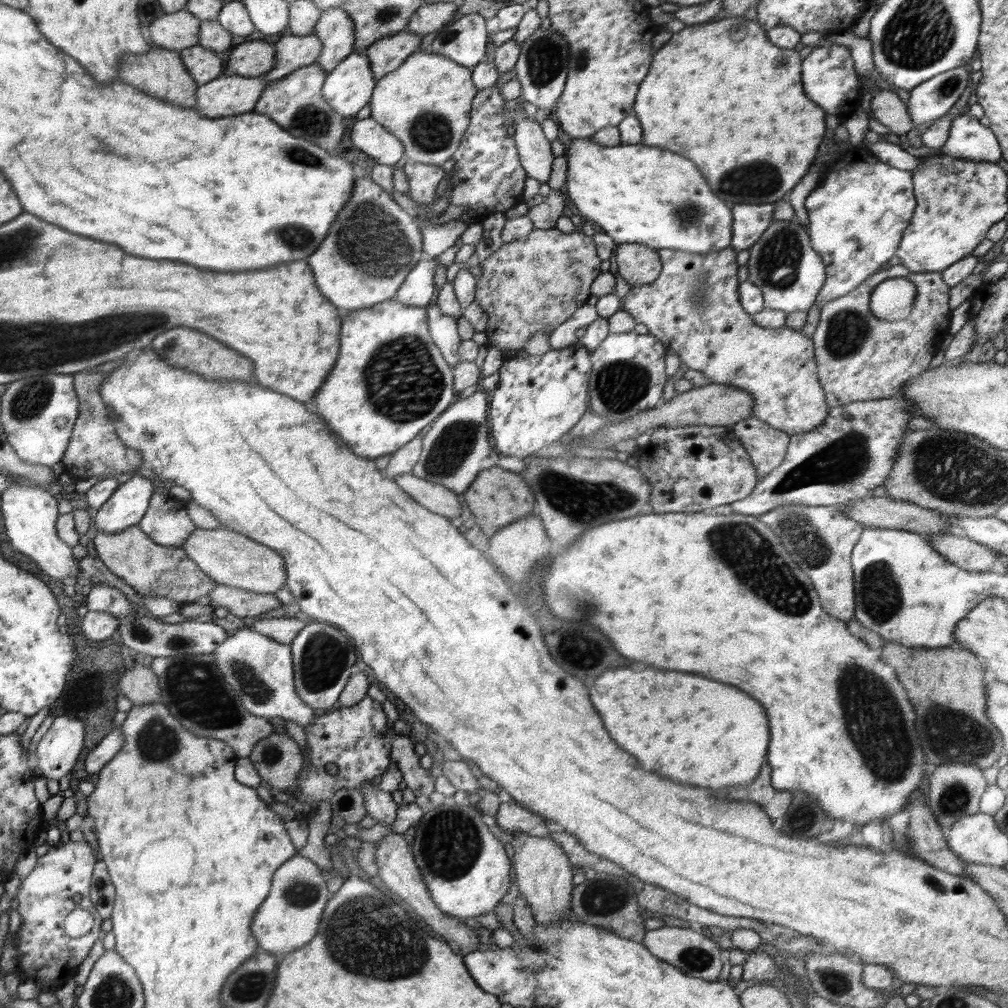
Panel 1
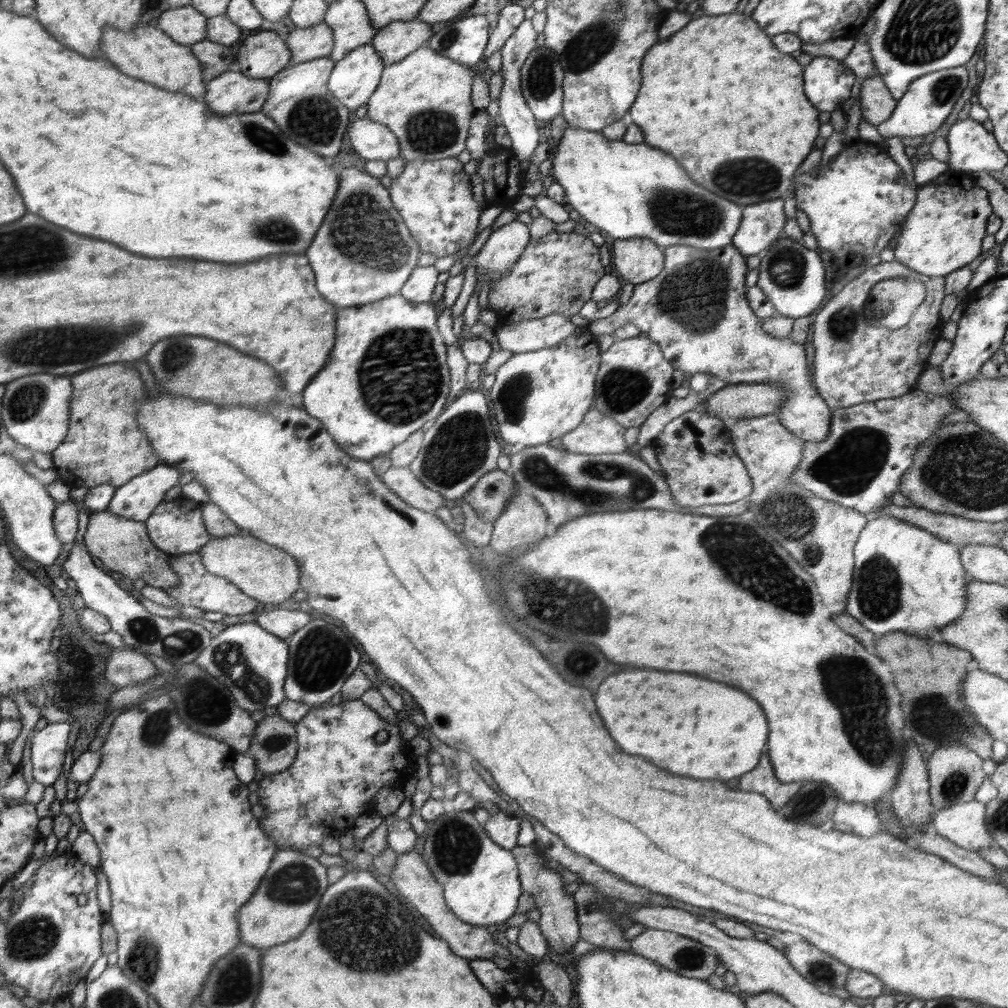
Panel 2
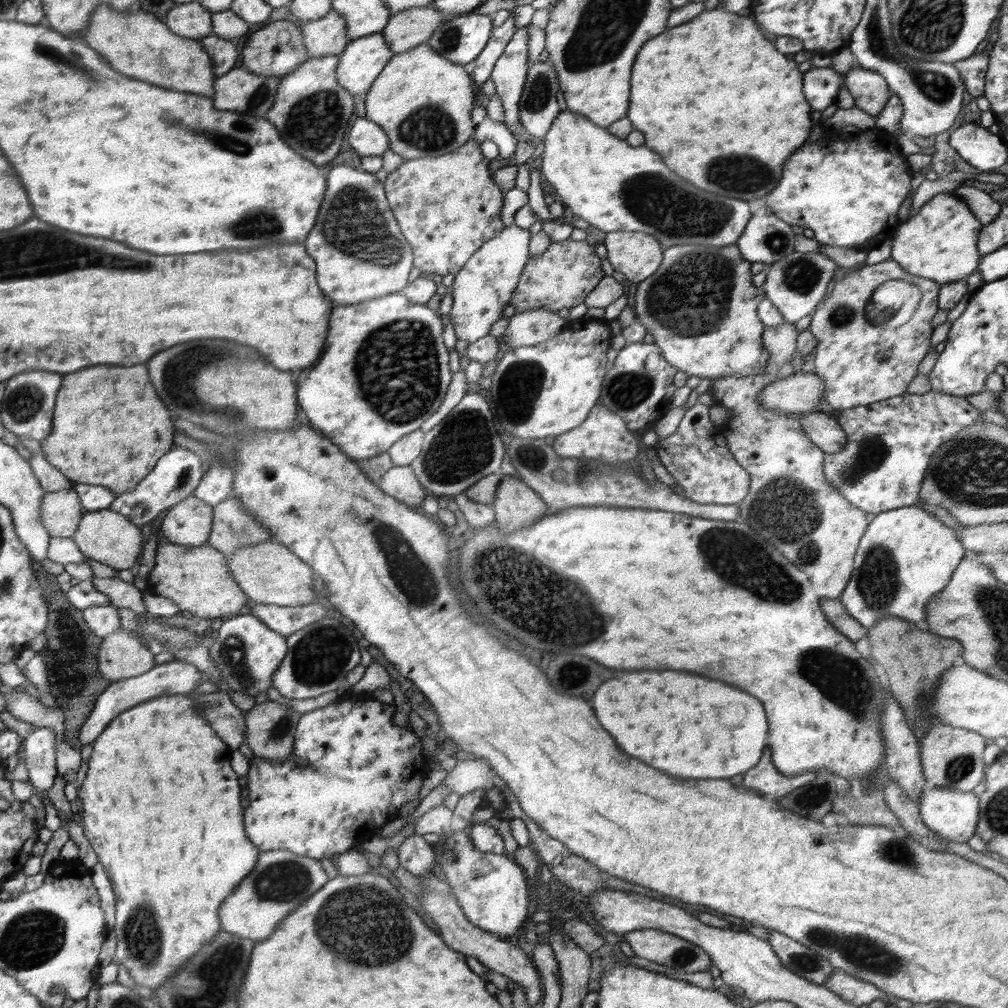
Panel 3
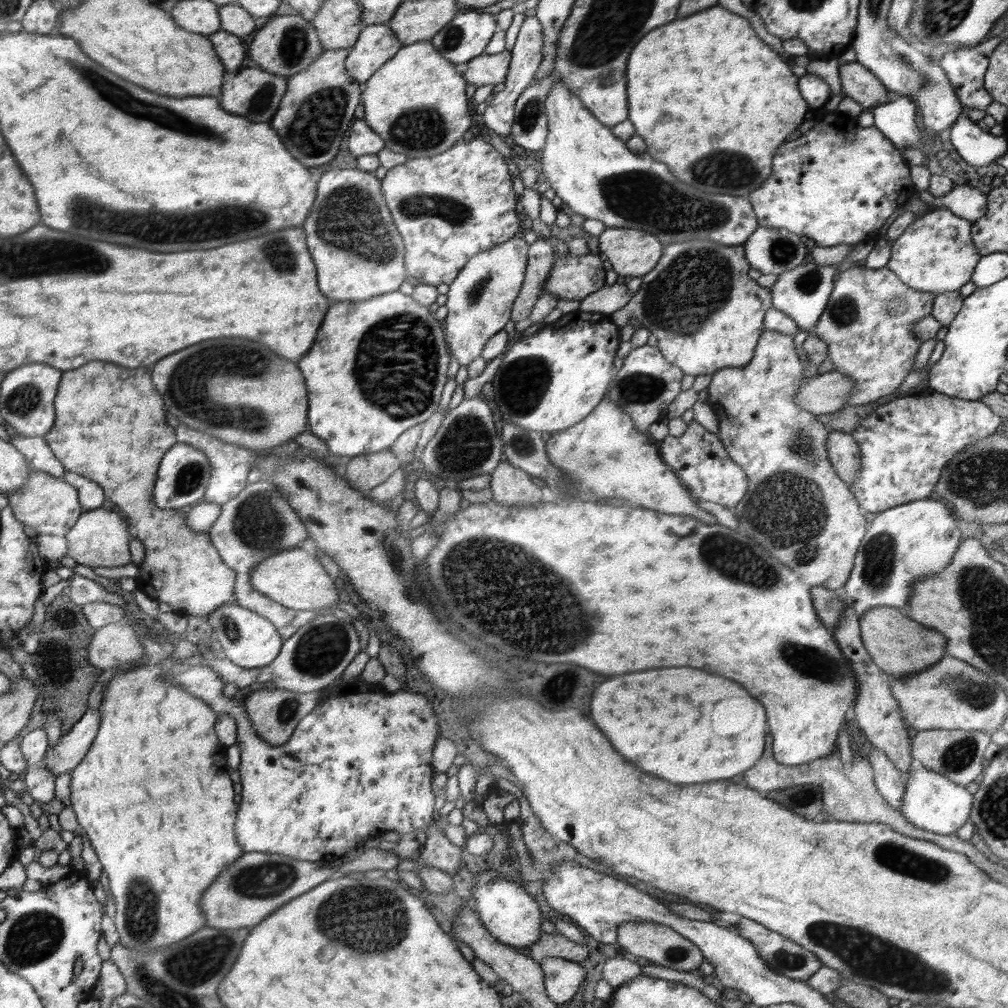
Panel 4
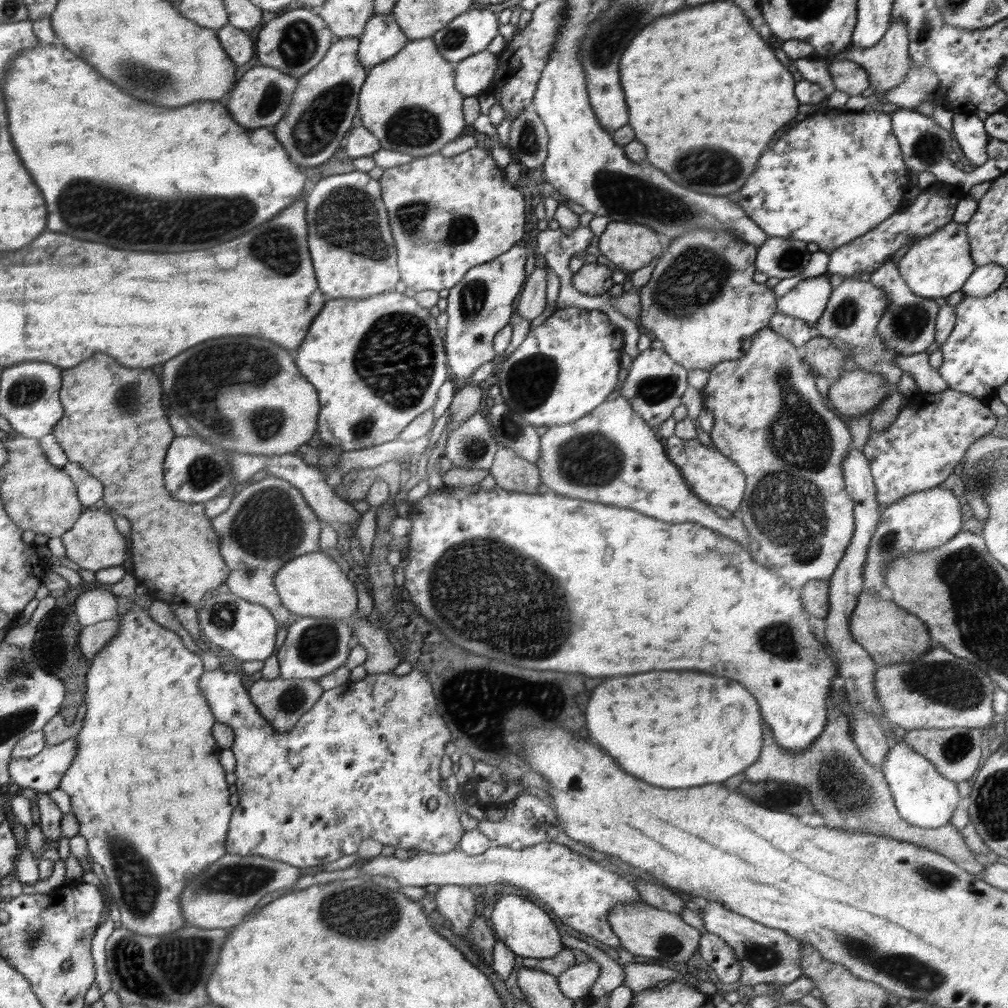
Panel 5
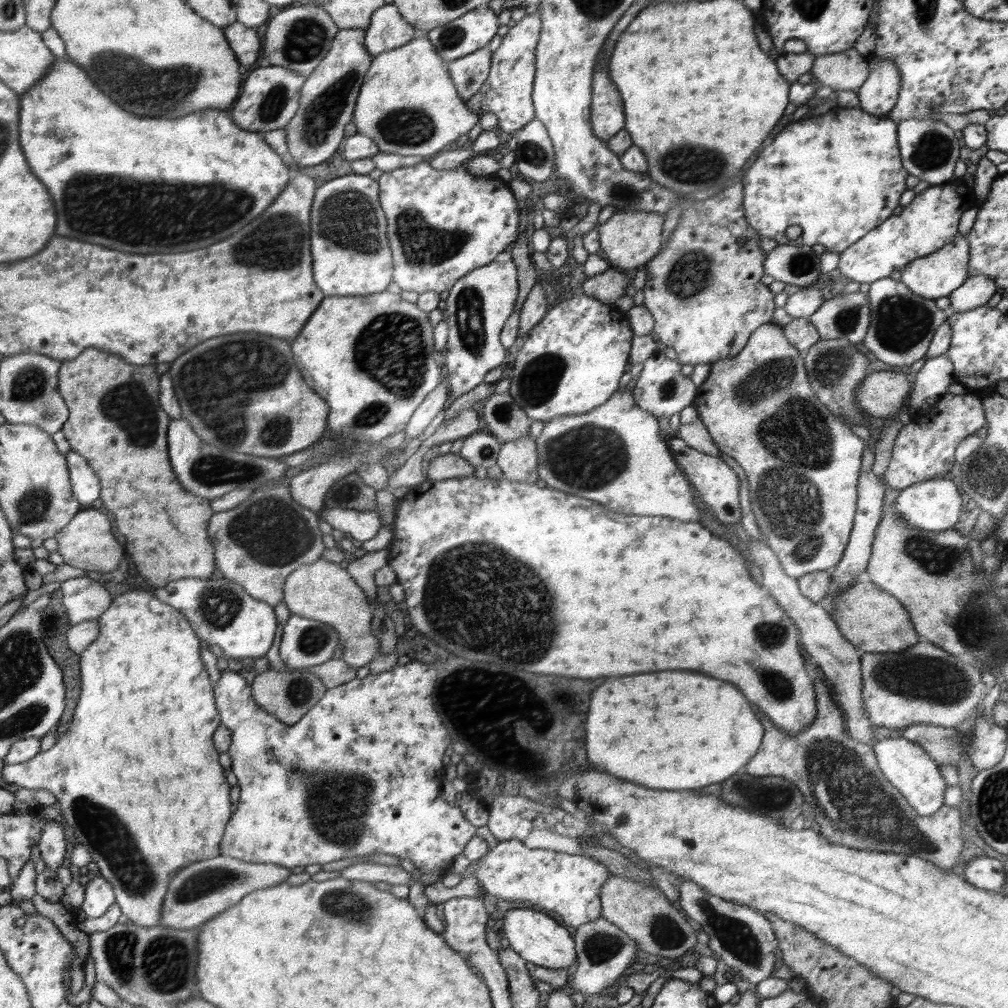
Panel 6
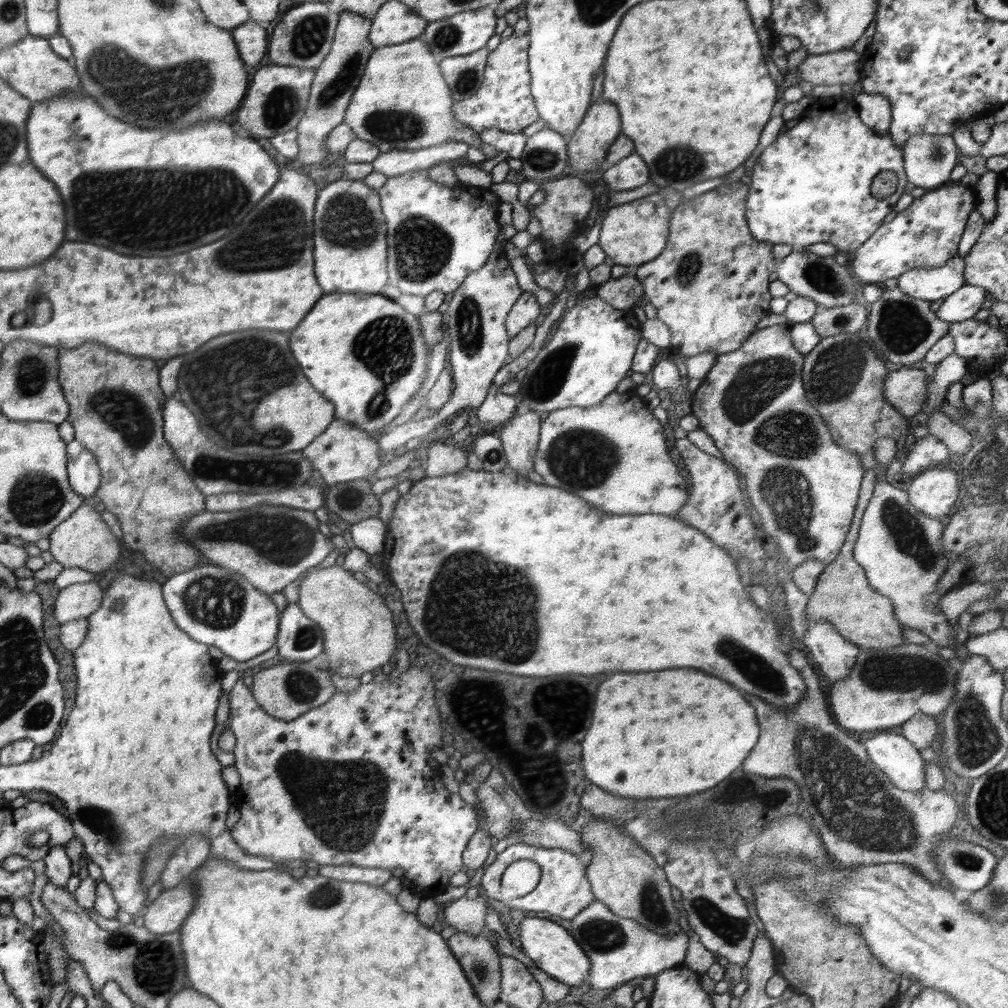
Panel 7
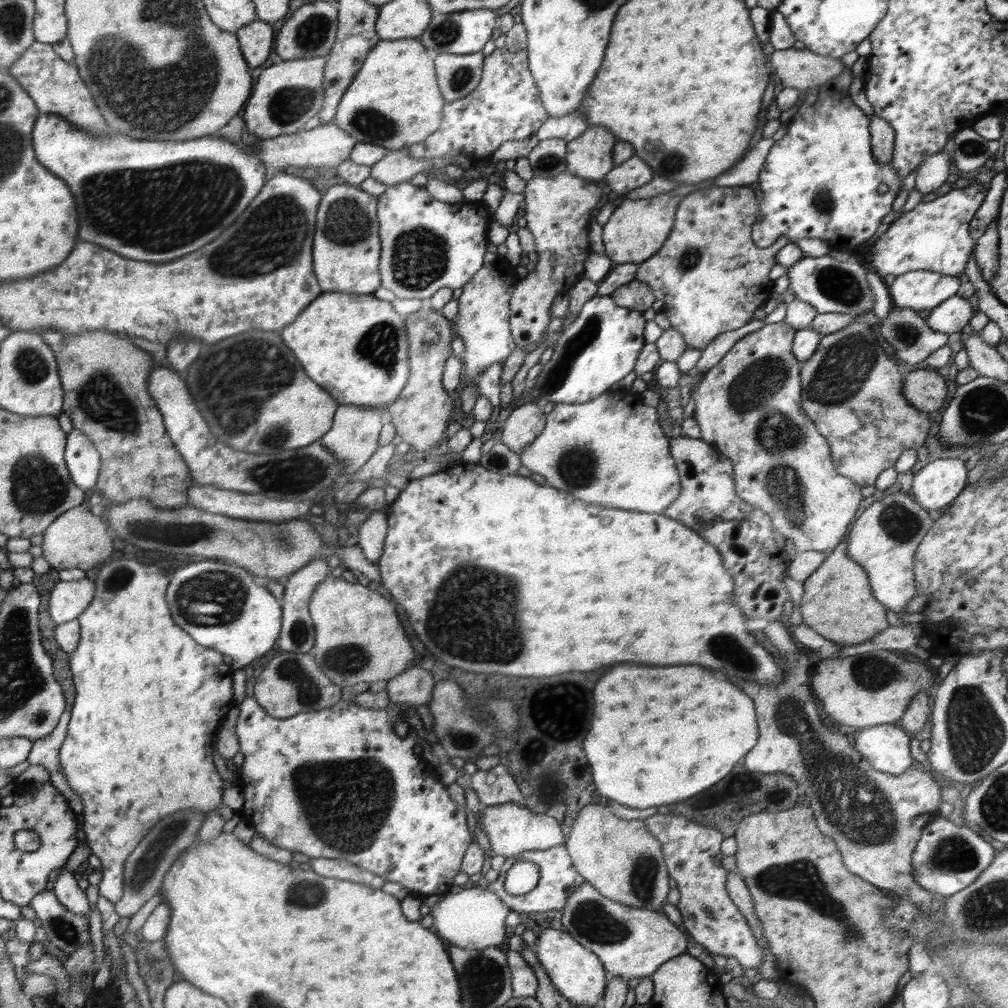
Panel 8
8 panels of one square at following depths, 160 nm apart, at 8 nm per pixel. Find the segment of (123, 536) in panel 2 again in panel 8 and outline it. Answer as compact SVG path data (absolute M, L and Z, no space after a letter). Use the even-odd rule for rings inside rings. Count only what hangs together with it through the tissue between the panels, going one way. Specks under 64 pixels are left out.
M86 504L78 506L78 510L70 509L70 514L66 514L66 518L58 518L58 522L54 522L54 526L50 526L50 530L41 535L44 560L57 571L80 568L92 575L94 570L99 568L96 564L104 562L112 552L112 538L108 534L106 524L99 516L94 516L86 508Z

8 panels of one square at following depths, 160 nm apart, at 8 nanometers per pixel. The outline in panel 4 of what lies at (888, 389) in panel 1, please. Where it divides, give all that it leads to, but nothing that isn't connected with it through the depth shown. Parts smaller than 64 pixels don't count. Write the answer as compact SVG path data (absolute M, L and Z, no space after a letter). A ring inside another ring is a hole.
M862 264L842 272L836 282L832 294L822 312L818 323L813 327L812 334L827 344L827 358L832 360L835 370L850 378L852 382L851 397L846 406L860 406L874 402L882 396L894 393L913 368L916 353L922 344L913 328L925 316L931 315L936 294L914 290L898 279L898 276L887 267L880 270L869 270ZM893 298L901 298L903 311L890 314L886 307Z

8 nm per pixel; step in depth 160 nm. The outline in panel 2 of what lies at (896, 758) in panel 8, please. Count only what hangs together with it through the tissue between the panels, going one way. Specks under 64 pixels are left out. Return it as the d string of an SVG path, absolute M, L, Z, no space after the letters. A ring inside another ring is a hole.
M975 799L937 809L930 826L940 836L966 850L977 852L994 844L986 830L985 805Z

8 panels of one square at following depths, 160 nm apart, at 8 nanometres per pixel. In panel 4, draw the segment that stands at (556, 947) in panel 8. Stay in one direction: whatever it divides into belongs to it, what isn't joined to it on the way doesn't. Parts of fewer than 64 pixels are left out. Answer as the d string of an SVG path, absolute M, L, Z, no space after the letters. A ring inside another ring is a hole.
M495 868L483 871L475 879L476 885L474 885L473 895L476 898L476 912L486 930L493 934L498 942L511 948L532 946L543 933L540 930L542 913L534 900L535 897L524 891L520 881L498 877Z

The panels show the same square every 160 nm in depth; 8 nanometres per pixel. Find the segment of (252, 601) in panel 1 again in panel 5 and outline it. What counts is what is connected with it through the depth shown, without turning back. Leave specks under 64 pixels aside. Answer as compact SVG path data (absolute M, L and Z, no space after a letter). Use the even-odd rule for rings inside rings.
M94 354L94 358L90 358L90 362L82 362L82 366L75 366L72 369L61 369L62 384L60 391L58 392L60 402L64 407L64 416L58 421L58 424L53 428L53 435L56 440L63 446L67 459L70 462L78 463L81 467L84 467L92 476L95 476L103 484L103 497L105 509L109 512L115 512L116 515L124 516L130 521L131 530L131 551L132 562L134 564L134 576L138 582L144 585L152 596L152 599L158 599L170 604L174 603L176 607L183 605L194 607L197 602L203 600L206 594L220 591L224 588L224 582L228 580L229 574L232 572L229 565L222 558L220 551L220 537L210 526L210 518L205 514L204 504L194 504L182 502L175 499L173 495L169 493L169 490L165 487L165 468L162 468L162 464L165 464L164 458L166 458L166 450L169 450L169 446L174 442L176 438L176 432L172 432L173 428L170 428L168 424L168 418L164 414L164 408L162 408L162 388L160 388L160 382L158 382L158 376L150 370L150 368L124 368L119 362L116 362L112 356L108 354Z

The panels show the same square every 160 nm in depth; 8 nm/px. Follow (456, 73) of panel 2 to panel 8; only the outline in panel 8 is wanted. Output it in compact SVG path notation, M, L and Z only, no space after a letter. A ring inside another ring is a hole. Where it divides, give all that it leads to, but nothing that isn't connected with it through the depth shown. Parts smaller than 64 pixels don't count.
M418 38L386 39L365 58L356 78L341 98L337 114L332 122L356 138L357 142L383 146L389 151L398 150L423 140L438 130L445 105L435 75L434 55Z

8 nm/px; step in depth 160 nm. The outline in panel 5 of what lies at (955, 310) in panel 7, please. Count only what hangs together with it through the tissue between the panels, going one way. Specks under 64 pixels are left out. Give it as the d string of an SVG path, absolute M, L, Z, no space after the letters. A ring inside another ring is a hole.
M995 263L978 266L966 280L966 284L962 286L962 293L966 297L984 297L992 294L992 292L1000 289L1006 275L1003 266Z

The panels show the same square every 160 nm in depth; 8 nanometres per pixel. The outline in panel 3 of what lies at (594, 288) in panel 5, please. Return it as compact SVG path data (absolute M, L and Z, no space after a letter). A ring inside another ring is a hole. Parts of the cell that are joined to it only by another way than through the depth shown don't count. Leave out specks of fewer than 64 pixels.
M571 238L564 242L551 243L538 257L528 258L508 305L514 307L515 313L536 308L555 313L563 308L570 310L582 304L604 278L601 259L597 256L594 245L586 240L574 242Z

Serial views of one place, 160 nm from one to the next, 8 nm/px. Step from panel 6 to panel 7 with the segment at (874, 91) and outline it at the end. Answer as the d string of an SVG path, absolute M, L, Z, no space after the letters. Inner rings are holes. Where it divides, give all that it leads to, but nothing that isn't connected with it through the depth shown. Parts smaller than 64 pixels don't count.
M861 92L854 98L860 120L879 134L889 134L891 123L890 101L881 94Z

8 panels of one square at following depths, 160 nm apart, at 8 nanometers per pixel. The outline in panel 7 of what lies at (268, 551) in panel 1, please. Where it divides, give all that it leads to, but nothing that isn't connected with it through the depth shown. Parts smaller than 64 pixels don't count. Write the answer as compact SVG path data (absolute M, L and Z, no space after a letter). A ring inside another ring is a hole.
M333 565L308 573L300 583L300 596L296 603L324 631L325 653L323 656L328 662L327 670L331 673L337 672L340 676L355 676L360 679L364 672L373 672L374 668L388 664L388 660L396 652L396 630L392 622L392 612L382 602L378 592L372 592L368 584L355 579L353 573L348 574L342 566Z

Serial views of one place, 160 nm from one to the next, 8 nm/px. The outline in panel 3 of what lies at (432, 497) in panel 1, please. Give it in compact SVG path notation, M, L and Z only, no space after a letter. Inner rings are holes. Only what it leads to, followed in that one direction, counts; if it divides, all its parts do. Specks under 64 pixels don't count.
M410 465L393 466L382 475L376 485L409 507L421 506L423 498L427 495Z

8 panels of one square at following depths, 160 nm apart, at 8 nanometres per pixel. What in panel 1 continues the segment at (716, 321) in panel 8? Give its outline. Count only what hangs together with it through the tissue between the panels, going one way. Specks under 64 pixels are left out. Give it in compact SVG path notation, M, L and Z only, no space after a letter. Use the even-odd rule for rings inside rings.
M732 247L708 254L661 249L657 251L662 262L659 278L655 282L633 287L621 298L620 311L631 315L634 323L644 324L667 350L678 354L682 364L699 370L711 383L730 385L750 393L755 409L752 417L789 435L810 432L825 421L829 411L825 393L818 381L814 343L800 330L786 326L762 328L742 309L738 294L737 253Z

